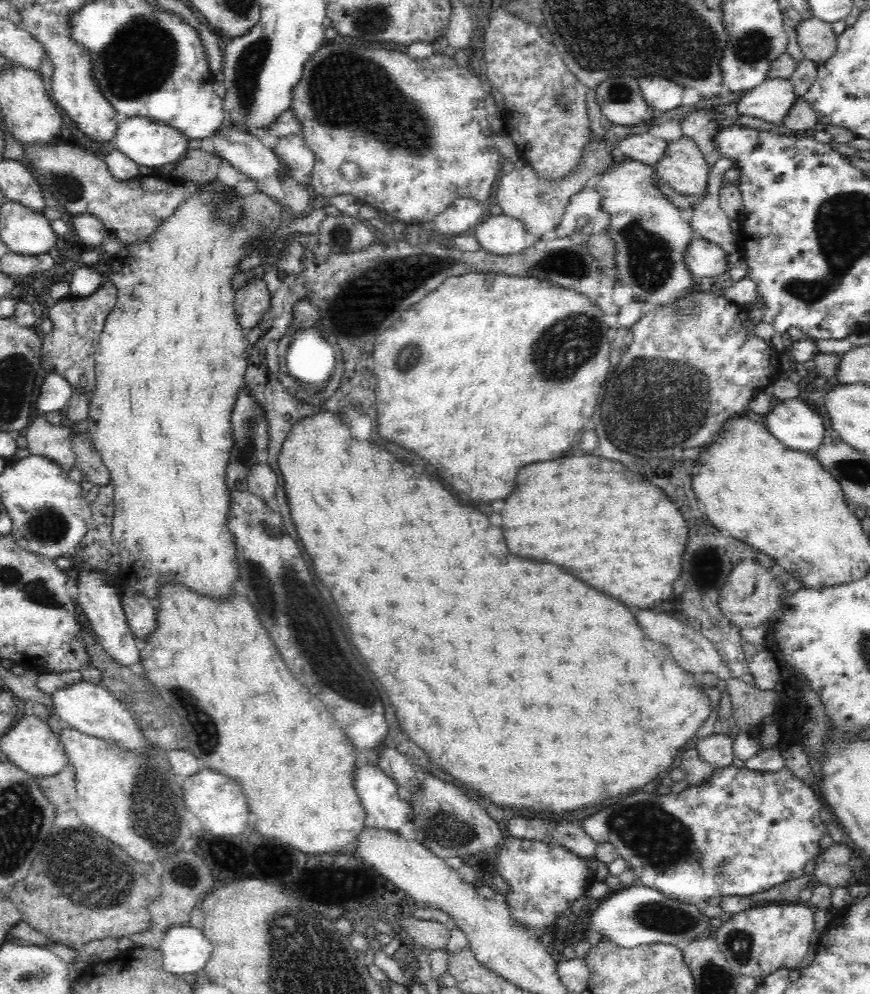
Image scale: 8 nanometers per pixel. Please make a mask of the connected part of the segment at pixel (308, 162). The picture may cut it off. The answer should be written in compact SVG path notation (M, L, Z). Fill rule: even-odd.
M303 135L284 136L280 138L273 148L280 160L292 172L292 178L302 186L311 184L312 170L314 168L314 151L306 143Z

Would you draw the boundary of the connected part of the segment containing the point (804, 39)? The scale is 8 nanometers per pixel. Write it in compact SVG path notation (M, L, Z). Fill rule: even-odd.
M812 16L799 22L796 33L802 56L807 60L824 63L837 52L837 37L832 23Z

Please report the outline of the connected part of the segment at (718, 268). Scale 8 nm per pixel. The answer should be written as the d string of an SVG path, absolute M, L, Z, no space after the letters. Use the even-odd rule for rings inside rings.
M694 232L684 261L692 271L694 278L710 276L719 279L722 276L726 277L726 272L728 272L726 255L720 245L704 239L700 233Z

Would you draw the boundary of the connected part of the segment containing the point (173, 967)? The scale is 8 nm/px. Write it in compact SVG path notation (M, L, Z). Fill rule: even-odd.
M184 924L167 930L159 950L163 956L163 969L182 977L203 970L214 948L202 930Z

